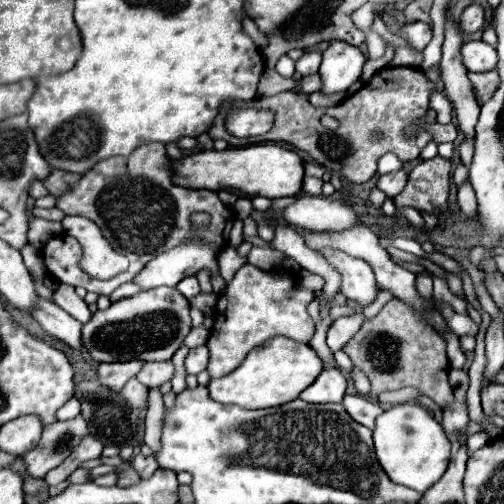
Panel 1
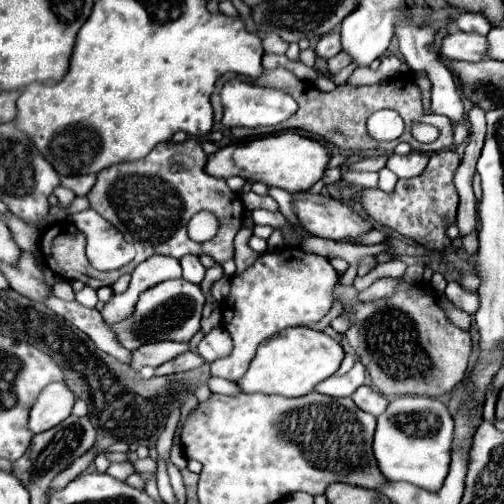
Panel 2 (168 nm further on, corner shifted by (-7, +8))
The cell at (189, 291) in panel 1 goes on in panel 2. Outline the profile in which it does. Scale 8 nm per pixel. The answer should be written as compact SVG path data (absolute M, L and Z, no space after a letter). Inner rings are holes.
M183 256L181 258L181 268L183 268L183 278L193 282L193 284L201 284L203 276L205 276L205 268L199 262L197 256Z

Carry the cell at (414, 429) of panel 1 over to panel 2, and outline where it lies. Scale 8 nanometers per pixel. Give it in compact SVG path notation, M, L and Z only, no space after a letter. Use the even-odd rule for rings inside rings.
M399 396L377 418L373 452L383 476L391 482L409 482L425 490L439 490L449 474L453 418L439 398Z

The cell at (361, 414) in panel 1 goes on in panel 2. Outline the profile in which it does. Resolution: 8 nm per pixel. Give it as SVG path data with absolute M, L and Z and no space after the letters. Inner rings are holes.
M359 386L355 392L353 392L353 402L363 410L363 412L369 412L373 416L379 416L385 412L389 400L379 394L375 388L369 388L369 386Z

